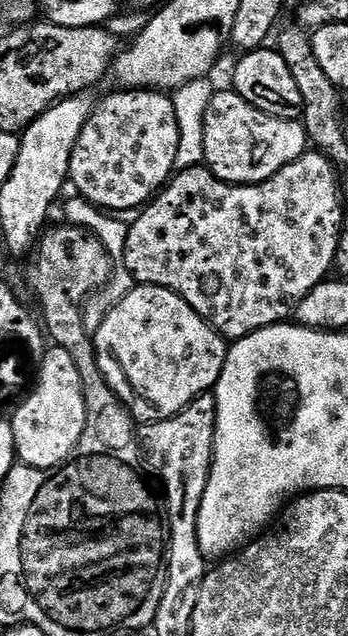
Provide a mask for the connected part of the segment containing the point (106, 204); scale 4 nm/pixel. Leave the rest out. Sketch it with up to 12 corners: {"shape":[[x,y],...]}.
{"shape":[[159,90],[96,103],[70,183],[100,210],[144,207],[176,171]]}

